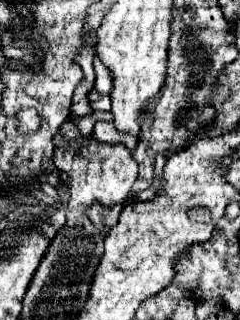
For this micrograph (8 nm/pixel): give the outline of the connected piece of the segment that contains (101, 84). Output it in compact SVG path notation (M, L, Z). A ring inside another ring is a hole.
M96 57L94 59L94 69L96 69L96 91L102 95L108 95L112 89L112 77L110 71L102 65L102 61Z

